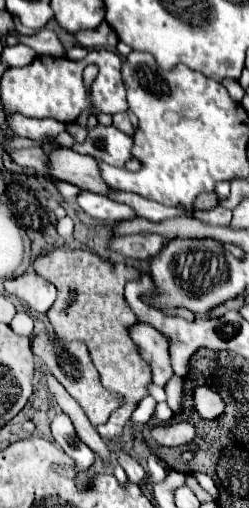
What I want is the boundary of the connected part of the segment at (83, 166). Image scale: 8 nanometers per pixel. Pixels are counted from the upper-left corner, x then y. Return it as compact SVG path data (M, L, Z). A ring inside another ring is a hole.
M60 148L48 154L48 168L50 168L50 174L56 176L58 180L72 182L82 190L102 194L102 196L110 192L110 186L106 186L100 176L98 160L94 160L88 154L82 156L72 152L70 148Z

